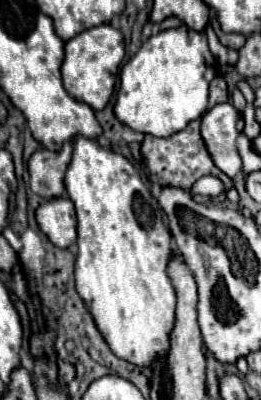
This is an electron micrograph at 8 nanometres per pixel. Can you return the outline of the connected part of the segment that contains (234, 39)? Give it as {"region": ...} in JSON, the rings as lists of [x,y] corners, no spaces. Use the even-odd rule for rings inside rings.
{"region":[[[215,17],[211,19],[211,25],[213,25],[219,41],[221,41],[225,47],[229,47],[229,49],[241,49],[241,47],[243,47],[243,43],[245,43],[245,37],[243,37],[243,35],[239,35],[239,33],[231,33],[231,35],[223,33],[223,31],[219,29],[219,23],[217,23]]]}

